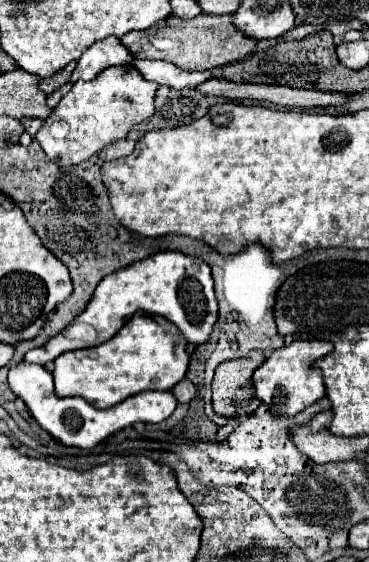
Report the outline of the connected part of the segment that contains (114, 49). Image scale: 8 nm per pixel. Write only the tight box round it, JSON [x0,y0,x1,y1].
[72,37,132,83]

